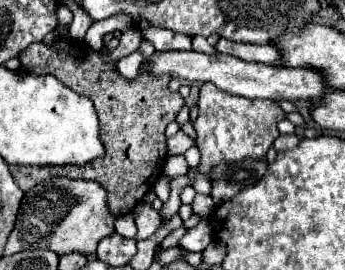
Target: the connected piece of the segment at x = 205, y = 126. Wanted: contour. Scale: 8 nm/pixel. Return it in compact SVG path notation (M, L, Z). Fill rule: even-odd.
M214 84L200 86L200 112L194 122L196 130L196 146L202 152L200 166L196 172L210 178L210 168L218 162L234 162L246 156L264 158L274 140L278 138L276 124L284 120L284 110L272 100L250 100L226 94L218 90Z

